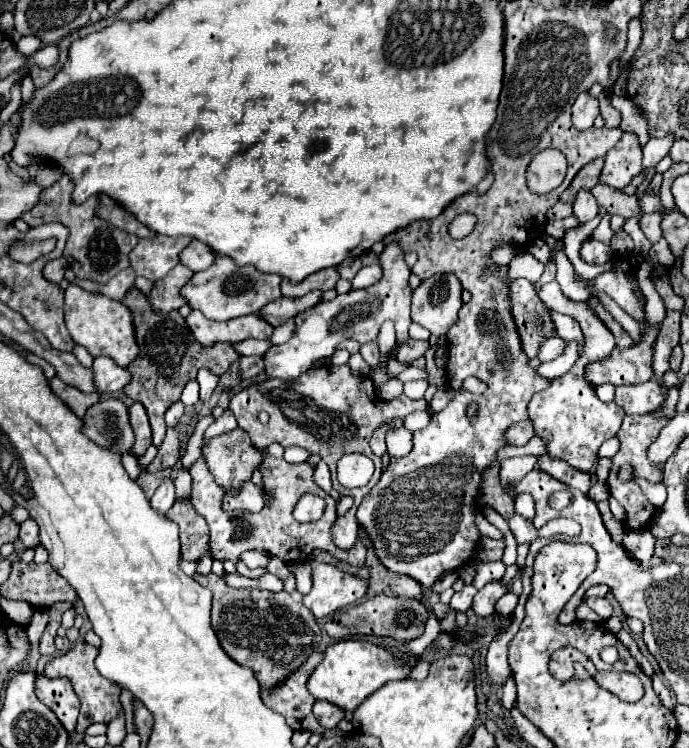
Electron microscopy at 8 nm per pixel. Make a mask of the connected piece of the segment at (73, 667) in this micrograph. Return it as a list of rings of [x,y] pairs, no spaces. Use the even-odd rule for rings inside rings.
[[[79,642],[67,654],[49,660],[47,666],[45,666],[45,676],[47,678],[65,676],[73,684],[73,690],[75,690],[75,694],[77,694],[77,698],[81,702],[81,714],[79,714],[79,722],[77,722],[77,732],[85,732],[85,728],[89,724],[93,724],[93,722],[105,722],[105,724],[109,724],[117,716],[117,712],[121,710],[121,702],[119,702],[121,686],[115,684],[115,682],[111,682],[111,680],[107,680],[107,678],[103,678],[97,672],[97,668],[93,664],[97,652],[99,650],[95,646],[91,646],[87,642]]]

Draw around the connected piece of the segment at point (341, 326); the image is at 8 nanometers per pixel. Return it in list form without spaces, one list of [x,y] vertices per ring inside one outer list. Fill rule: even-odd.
[[[397,244],[385,246],[381,254],[381,268],[383,280],[365,288],[365,290],[351,290],[347,294],[337,296],[331,302],[321,302],[301,314],[295,316],[297,330],[293,338],[281,346],[271,346],[265,354],[265,374],[269,378],[281,380],[295,380],[307,368],[313,366],[319,358],[329,358],[335,348],[345,340],[357,340],[361,344],[375,340],[379,328],[385,320],[395,322],[397,342],[407,340],[407,330],[411,324],[411,288],[409,288],[409,274],[411,270],[405,264],[405,252]]]

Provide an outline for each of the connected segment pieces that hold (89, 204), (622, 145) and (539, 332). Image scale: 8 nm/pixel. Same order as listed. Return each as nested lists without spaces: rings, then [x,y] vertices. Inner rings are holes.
[[[61,176],[61,180],[57,180],[53,186],[43,188],[39,202],[29,212],[21,214],[21,220],[25,220],[33,228],[47,224],[47,222],[65,224],[69,228],[69,238],[67,238],[63,256],[65,256],[69,268],[81,280],[87,278],[95,284],[107,284],[117,272],[129,268],[129,252],[135,248],[139,238],[131,236],[95,216],[95,206],[99,202],[99,196],[91,196],[83,204],[73,204],[71,192],[73,192],[73,182],[67,176]]]
[[[623,134],[623,138],[607,152],[605,166],[599,176],[601,184],[623,190],[631,180],[643,172],[641,144],[635,134]]]
[[[523,278],[511,282],[509,306],[517,324],[517,332],[521,336],[521,348],[529,358],[535,358],[541,342],[547,336],[555,334],[549,312],[535,294],[533,284]]]

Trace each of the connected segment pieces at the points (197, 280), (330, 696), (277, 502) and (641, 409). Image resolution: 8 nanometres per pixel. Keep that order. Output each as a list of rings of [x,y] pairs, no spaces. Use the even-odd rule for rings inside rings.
[[[217,256],[207,270],[191,276],[191,280],[185,284],[181,294],[185,296],[185,302],[193,310],[203,312],[209,320],[223,322],[223,320],[239,318],[245,314],[255,314],[265,304],[277,300],[281,296],[279,282],[281,282],[281,276],[277,274],[263,274],[255,270],[253,266],[247,266],[247,264],[239,266],[227,256]]]
[[[339,640],[331,646],[327,646],[325,656],[321,664],[313,670],[313,674],[307,680],[307,690],[315,696],[315,700],[325,700],[341,710],[353,712],[367,696],[371,696],[375,690],[379,690],[385,682],[405,678],[411,670],[407,666],[401,666],[385,648],[379,648],[365,640]]]
[[[199,458],[191,468],[191,478],[193,478],[193,494],[191,494],[191,504],[193,508],[207,520],[209,530],[211,530],[211,540],[209,540],[209,552],[211,558],[217,560],[231,560],[237,562],[243,552],[247,550],[263,550],[273,558],[279,558],[285,564],[293,564],[293,562],[305,562],[313,550],[323,550],[331,556],[335,556],[337,560],[343,560],[347,564],[353,564],[357,568],[365,566],[365,546],[363,542],[357,542],[351,550],[343,552],[339,550],[333,540],[331,540],[331,526],[337,518],[335,514],[335,500],[323,492],[315,482],[313,482],[313,466],[303,462],[303,464],[289,464],[283,458],[265,458],[263,466],[261,466],[261,474],[263,474],[263,486],[269,492],[269,502],[263,506],[261,512],[245,512],[245,510],[233,510],[233,512],[223,512],[221,510],[221,498],[223,498],[223,488],[213,480],[213,474],[209,472],[205,458]],[[303,494],[317,494],[327,502],[327,510],[325,514],[315,520],[315,522],[307,522],[301,524],[293,518],[293,506],[299,502],[299,498]]]
[[[649,380],[643,384],[631,384],[631,386],[617,386],[615,388],[615,402],[627,412],[627,414],[647,414],[657,410],[663,404],[661,386],[657,380]]]

